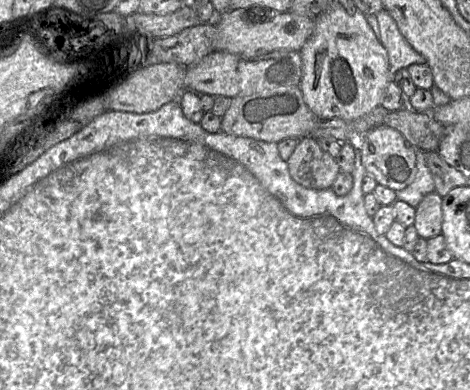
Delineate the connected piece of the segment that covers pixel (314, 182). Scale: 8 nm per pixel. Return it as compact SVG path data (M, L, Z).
M312 136L299 140L287 164L295 182L315 190L331 188L340 172L336 159L324 151Z

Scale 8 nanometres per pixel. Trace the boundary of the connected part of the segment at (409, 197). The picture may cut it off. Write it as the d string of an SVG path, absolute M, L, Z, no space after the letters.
M416 150L416 175L414 180L404 189L395 191L397 200L406 202L413 208L416 208L427 194L435 191L433 177L426 164L425 152Z

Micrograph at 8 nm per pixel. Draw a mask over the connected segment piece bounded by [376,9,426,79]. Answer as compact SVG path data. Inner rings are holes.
M382 9L376 14L376 17L380 30L380 43L388 54L389 71L392 79L393 75L402 68L408 68L412 64L426 63L426 59L401 34L388 11Z

